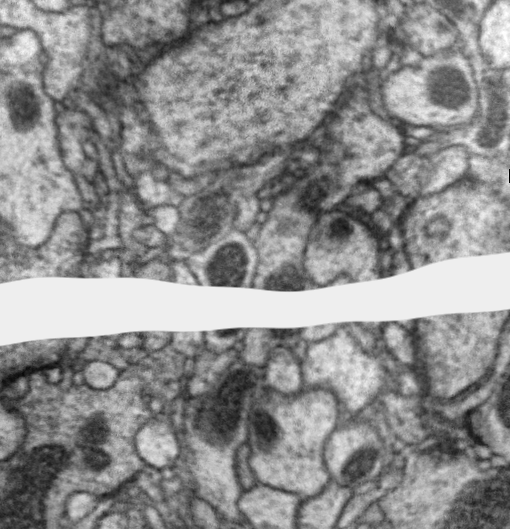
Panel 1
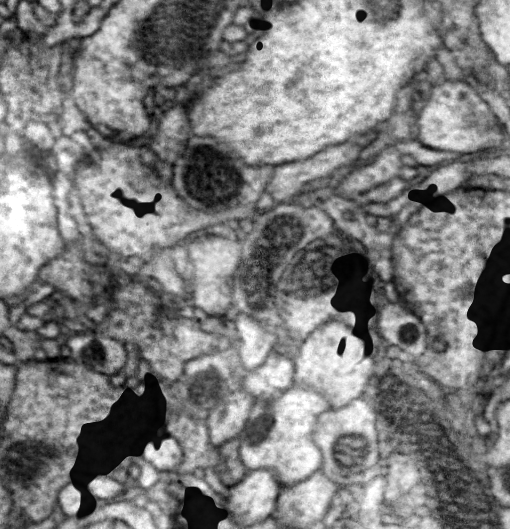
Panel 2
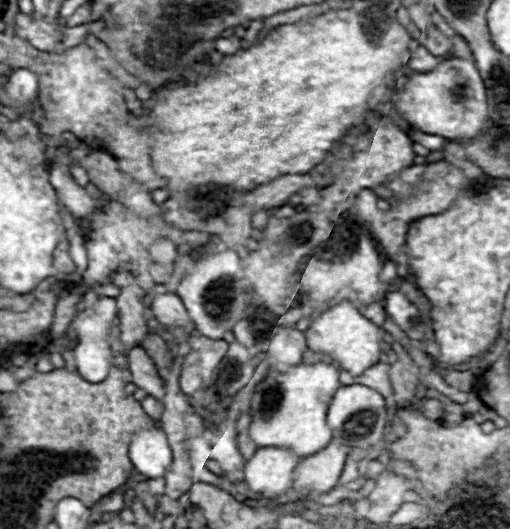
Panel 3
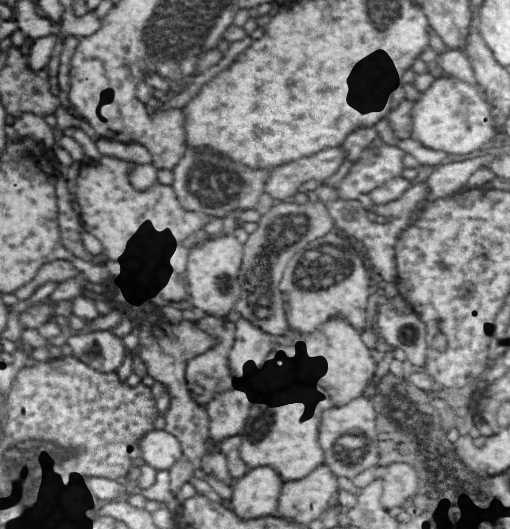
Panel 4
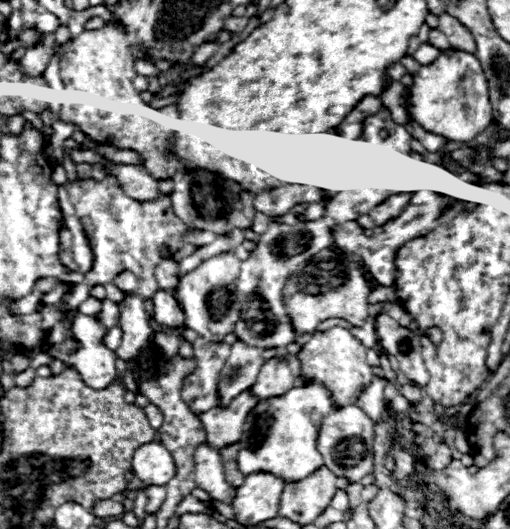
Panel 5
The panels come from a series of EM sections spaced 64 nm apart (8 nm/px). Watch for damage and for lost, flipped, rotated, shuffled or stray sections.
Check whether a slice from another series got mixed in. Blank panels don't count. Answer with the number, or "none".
none

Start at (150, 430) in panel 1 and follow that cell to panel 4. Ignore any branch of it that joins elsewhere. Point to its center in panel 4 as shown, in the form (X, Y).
(160, 449)

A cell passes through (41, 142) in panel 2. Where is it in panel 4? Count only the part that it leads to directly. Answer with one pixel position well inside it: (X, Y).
(27, 125)

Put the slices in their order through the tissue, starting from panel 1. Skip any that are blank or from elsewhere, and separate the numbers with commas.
1, 3, 5, 4, 2

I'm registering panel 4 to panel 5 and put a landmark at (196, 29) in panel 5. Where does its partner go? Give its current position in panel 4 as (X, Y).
(194, 35)

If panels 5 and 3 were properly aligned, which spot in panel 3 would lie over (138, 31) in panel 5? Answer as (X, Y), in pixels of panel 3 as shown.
(130, 47)

